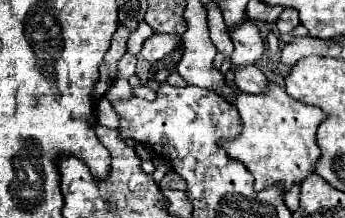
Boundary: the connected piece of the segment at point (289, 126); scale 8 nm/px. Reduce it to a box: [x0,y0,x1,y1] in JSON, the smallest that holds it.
[223,82,325,192]

